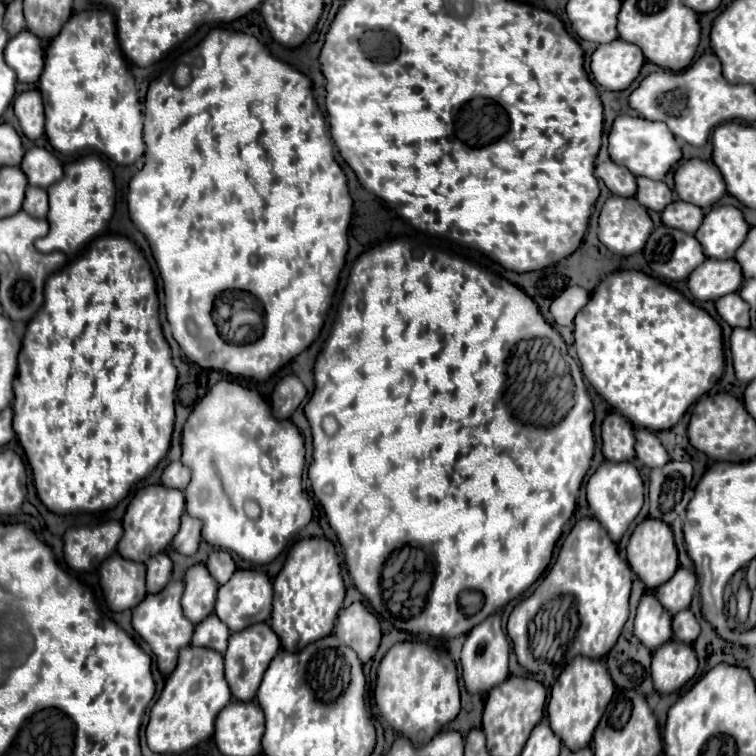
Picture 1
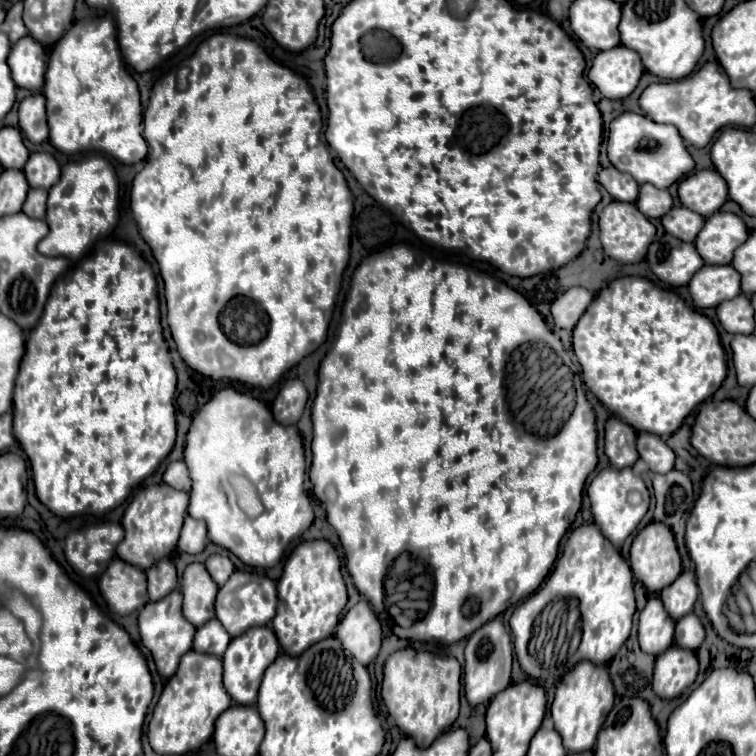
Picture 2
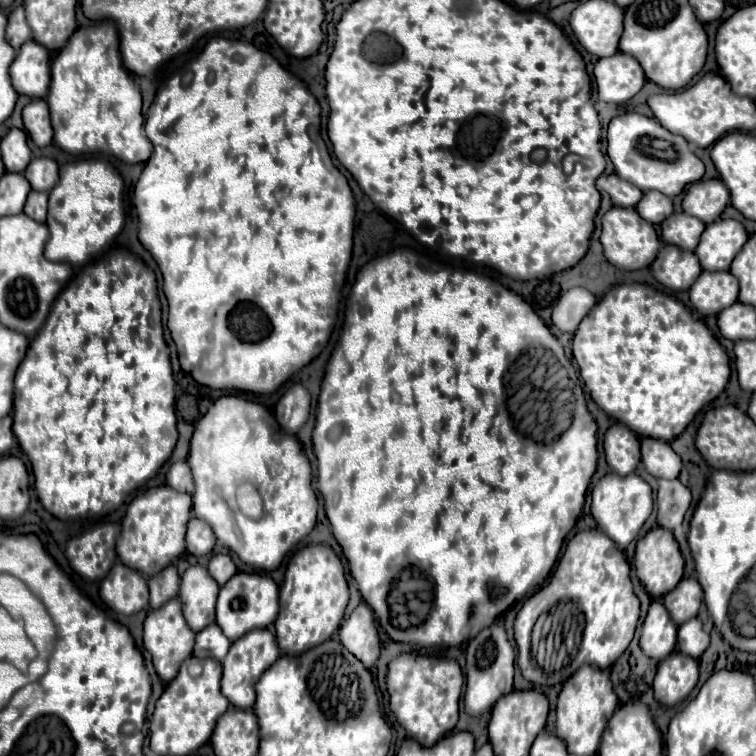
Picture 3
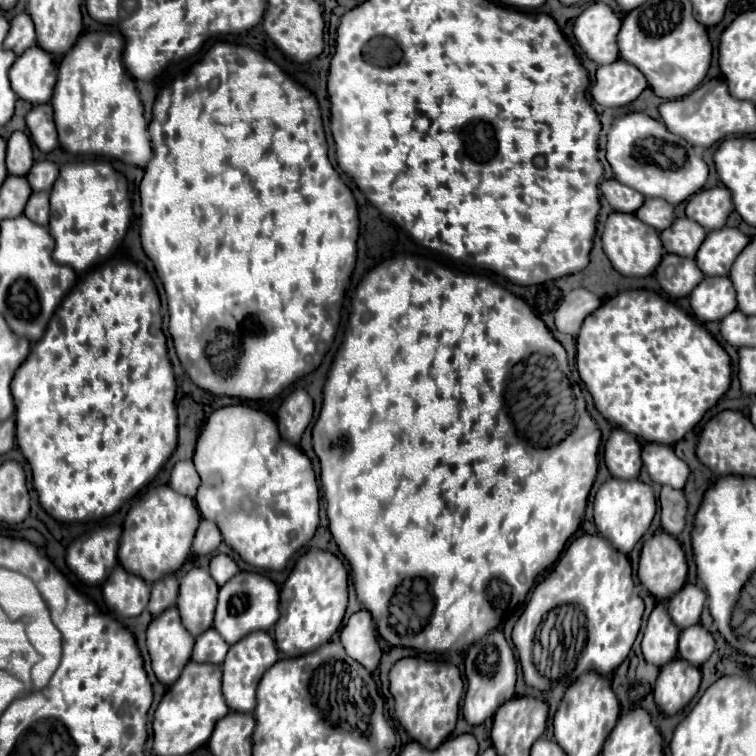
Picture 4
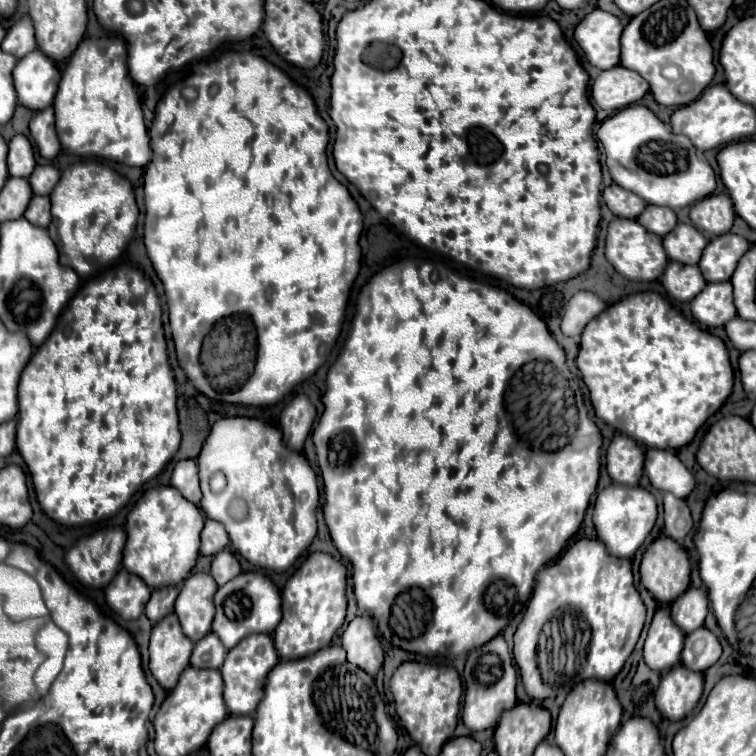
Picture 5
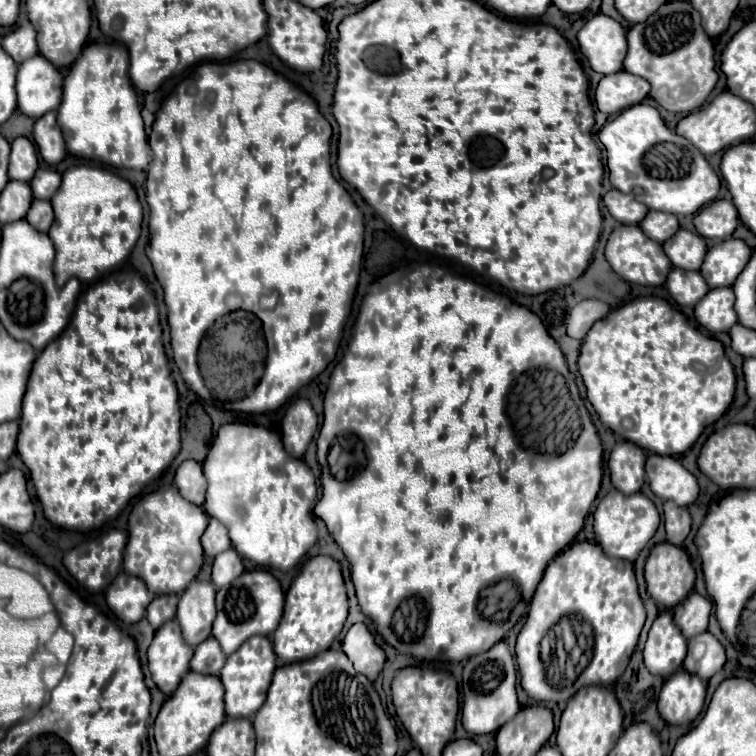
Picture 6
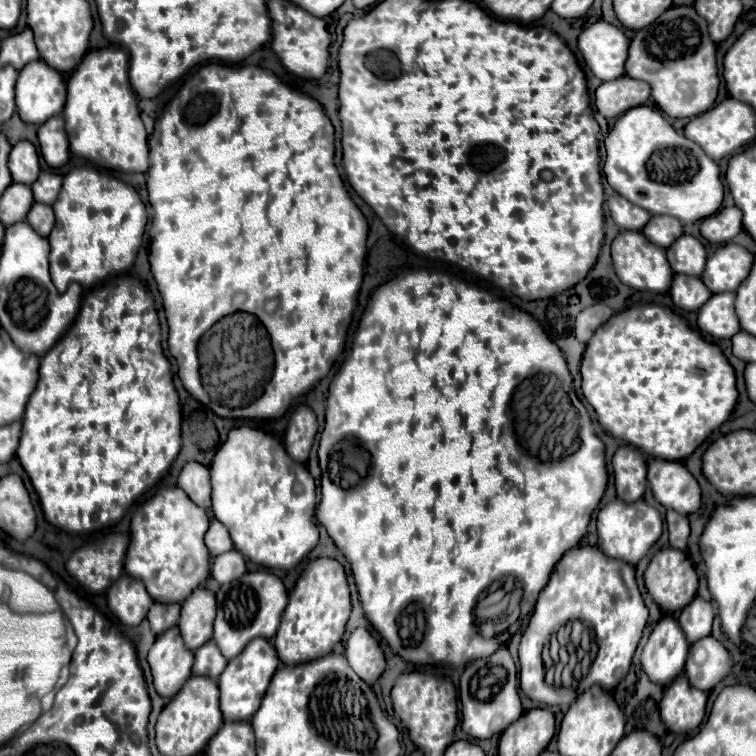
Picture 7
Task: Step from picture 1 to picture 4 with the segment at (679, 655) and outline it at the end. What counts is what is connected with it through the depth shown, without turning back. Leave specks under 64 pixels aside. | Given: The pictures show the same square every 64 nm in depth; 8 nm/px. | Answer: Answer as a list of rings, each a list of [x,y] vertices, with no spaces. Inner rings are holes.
[[[676,658],[666,664],[660,670],[654,688],[654,700],[658,708],[668,716],[676,716],[698,694],[700,680],[700,670],[682,658]]]

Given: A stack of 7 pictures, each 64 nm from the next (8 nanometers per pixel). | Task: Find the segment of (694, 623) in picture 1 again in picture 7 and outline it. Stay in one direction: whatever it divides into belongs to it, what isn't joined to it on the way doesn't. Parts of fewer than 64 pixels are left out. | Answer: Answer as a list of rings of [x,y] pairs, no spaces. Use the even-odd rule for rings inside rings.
[[[706,636],[690,646],[686,676],[696,688],[710,692],[732,672],[730,652],[712,636]]]

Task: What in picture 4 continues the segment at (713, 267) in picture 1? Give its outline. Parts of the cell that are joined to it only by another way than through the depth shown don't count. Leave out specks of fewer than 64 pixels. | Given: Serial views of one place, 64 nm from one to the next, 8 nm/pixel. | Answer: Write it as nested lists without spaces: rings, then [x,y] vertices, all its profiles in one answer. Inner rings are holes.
[[[728,276],[704,278],[690,296],[692,312],[700,322],[720,322],[736,310],[736,290]]]

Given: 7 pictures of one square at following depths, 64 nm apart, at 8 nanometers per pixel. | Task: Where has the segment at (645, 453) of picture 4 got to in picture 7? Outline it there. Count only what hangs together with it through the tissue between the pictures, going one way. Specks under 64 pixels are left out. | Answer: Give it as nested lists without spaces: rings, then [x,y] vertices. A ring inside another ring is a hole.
[[[648,460],[648,484],[664,508],[690,516],[702,506],[700,486],[682,462]]]

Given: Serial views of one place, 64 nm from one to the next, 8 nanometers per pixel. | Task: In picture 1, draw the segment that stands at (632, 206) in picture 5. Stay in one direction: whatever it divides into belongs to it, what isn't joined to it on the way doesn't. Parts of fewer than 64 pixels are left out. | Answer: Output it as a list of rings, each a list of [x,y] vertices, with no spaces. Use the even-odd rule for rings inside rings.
[[[606,160],[596,166],[596,176],[608,186],[608,190],[614,196],[624,196],[632,198],[636,194],[636,178],[628,168],[614,164],[612,160]]]

